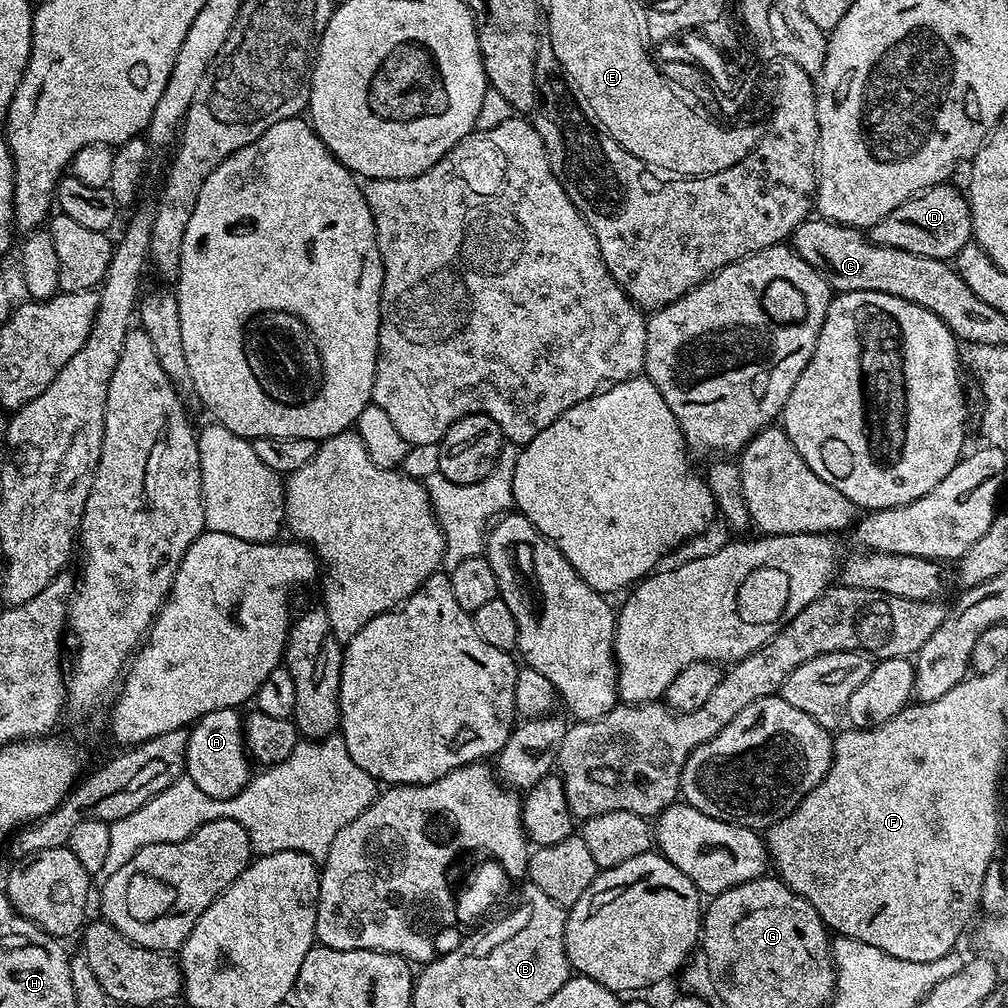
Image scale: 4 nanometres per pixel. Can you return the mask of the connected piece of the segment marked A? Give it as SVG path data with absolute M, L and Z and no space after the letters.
M235 708L214 710L191 725L188 734L186 776L211 798L230 799L249 782L249 753L246 751L242 716Z

